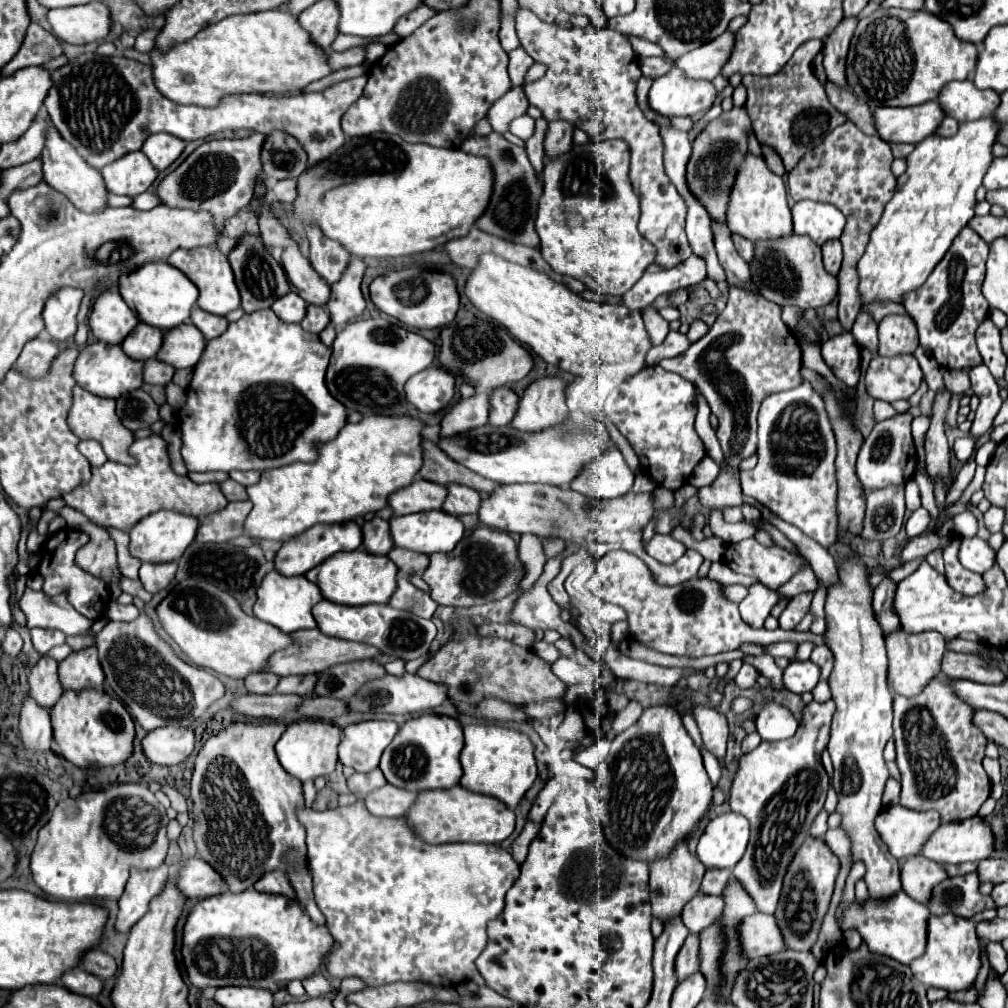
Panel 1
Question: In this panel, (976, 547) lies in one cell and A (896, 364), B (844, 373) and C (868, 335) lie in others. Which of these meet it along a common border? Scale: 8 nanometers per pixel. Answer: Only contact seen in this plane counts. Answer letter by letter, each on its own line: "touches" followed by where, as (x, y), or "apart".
A: apart
B: apart
C: apart

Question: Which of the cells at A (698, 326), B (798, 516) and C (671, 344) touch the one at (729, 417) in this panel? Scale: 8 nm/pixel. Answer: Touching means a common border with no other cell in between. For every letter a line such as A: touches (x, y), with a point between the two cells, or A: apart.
A: touches (701, 337)
B: touches (760, 405)
C: touches (676, 355)

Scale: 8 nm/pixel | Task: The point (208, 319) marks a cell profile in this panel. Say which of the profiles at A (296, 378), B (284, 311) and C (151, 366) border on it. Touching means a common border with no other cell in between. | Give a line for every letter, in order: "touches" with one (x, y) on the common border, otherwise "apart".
A: touches (220, 335)
B: apart
C: apart

